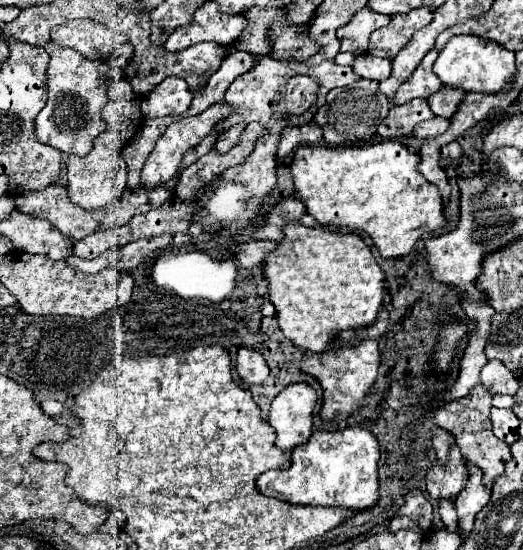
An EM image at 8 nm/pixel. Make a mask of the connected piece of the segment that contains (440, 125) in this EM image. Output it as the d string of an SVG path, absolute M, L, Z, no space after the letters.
M435 118L435 120L427 120L425 124L419 124L413 132L413 136L417 136L419 140L427 140L427 138L435 138L435 136L441 136L449 130L449 120L445 118Z

